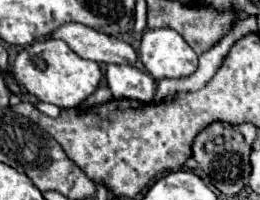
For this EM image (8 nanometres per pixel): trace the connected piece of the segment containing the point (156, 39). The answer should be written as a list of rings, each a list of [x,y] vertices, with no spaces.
[[[170,28],[144,32],[140,60],[154,78],[184,78],[198,66],[196,52],[176,30]]]

